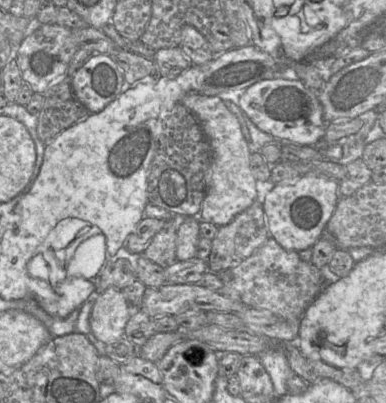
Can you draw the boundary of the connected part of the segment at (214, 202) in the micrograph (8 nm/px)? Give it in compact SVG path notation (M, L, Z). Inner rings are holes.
M189 93L183 97L181 102L196 116L211 147L211 162L205 174L205 197L198 218L200 221L212 223L217 227L227 225L237 214L257 200L257 180L253 176L250 166L250 145L243 136L239 120L219 96Z

